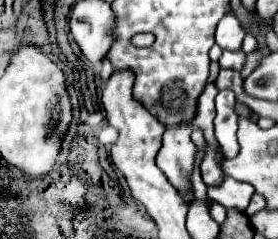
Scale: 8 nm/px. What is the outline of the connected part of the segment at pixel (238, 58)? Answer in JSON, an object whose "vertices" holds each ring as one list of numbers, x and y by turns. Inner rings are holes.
{"vertices":[[224,50,218,62,220,62,220,66,222,66,222,68,240,70,240,68,242,68,242,64,244,64,244,52,242,52,242,50,236,50,236,52]]}

